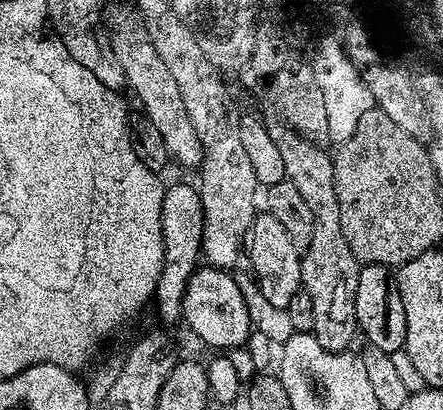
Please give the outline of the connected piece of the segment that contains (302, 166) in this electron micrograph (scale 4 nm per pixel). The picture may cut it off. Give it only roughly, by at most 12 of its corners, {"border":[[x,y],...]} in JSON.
{"border":[[281,117],[265,120],[286,178],[312,212],[301,290],[313,342],[358,331],[360,264],[344,241],[334,161]]}

